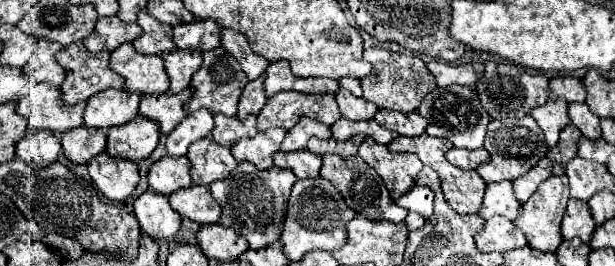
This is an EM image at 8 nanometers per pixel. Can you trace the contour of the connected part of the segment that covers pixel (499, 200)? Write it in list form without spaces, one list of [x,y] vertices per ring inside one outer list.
[[[501,181],[501,183],[489,183],[487,185],[485,199],[483,199],[477,213],[483,219],[491,219],[495,215],[501,215],[501,217],[515,221],[517,215],[519,215],[519,207],[521,207],[521,203],[515,199],[511,183]]]

